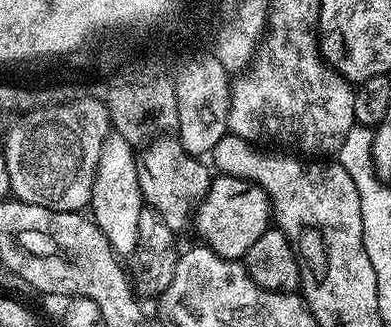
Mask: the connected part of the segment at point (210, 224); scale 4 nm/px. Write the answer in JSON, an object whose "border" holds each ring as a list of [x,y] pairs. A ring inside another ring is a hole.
{"border":[[[221,173],[211,178],[210,189],[196,212],[196,231],[198,227],[199,233],[202,234],[201,242],[225,259],[241,260],[248,253],[248,249],[252,249],[252,245],[260,238],[260,233],[264,233],[271,223],[272,204],[269,196],[266,195],[266,190],[250,179],[241,179]]]}

